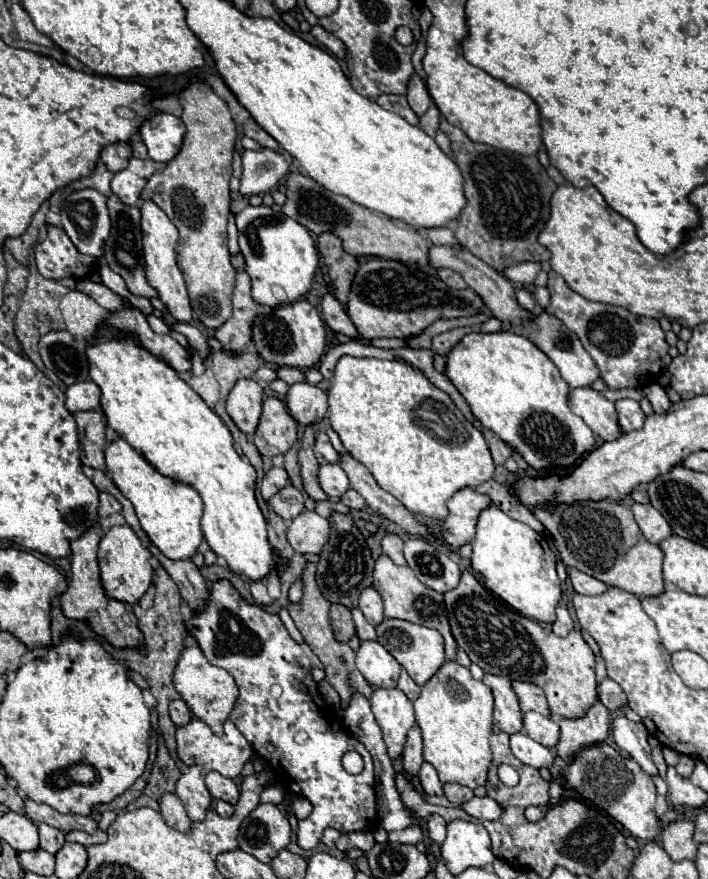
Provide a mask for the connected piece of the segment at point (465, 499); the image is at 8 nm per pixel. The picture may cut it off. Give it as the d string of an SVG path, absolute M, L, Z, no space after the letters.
M471 488L459 490L449 502L449 516L441 526L441 540L449 548L449 552L457 552L463 544L471 542L475 536L475 524L481 514L489 506L489 496L477 494Z

